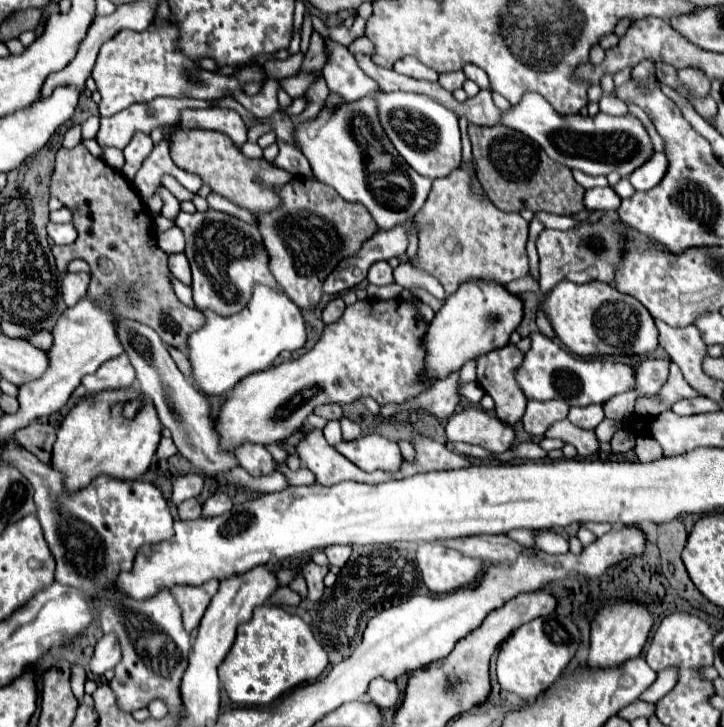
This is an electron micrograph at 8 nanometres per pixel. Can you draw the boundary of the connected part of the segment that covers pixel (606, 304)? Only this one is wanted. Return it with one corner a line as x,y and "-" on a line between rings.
560,281
548,295
542,299
542,311
552,323
552,329
556,331
558,339
576,355
580,357
592,357
592,355
650,355
656,347
656,325
652,321
652,315
648,309
636,301
630,295
624,295
616,291
608,283
590,281
584,285
572,283
572,281

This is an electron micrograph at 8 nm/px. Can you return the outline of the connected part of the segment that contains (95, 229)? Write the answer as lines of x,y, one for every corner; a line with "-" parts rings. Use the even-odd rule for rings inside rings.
80,143
74,149
60,149
56,153
54,173
50,177
50,195
60,199
64,207
72,209
72,223
78,229
78,239
72,245
50,247
58,271
66,273
66,263
72,259
84,259
92,269
92,281
88,287
90,297
102,301
106,293
122,293
122,299
116,299
116,309
122,317
152,327
164,345
188,351
188,335
198,331
206,319
198,309
184,305
172,293
166,267
168,257
162,249
150,247
152,217
148,207
140,201
128,181
124,181
124,175
92,157
-
128,293
138,297
136,307
126,303

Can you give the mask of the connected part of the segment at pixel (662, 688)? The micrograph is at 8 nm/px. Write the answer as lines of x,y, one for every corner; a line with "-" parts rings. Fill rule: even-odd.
664,669
658,673
658,679
650,685
650,689
646,689
642,695
640,695
640,701
646,701
646,703
658,703
666,693
672,691
672,687
676,685
676,671
674,669

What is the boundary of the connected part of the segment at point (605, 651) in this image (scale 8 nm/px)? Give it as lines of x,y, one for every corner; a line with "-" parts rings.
612,601
604,607
600,607
590,623
590,631
592,631
592,645
590,645
590,655
588,655
588,665
592,669
598,667
610,667
610,665
620,665
632,657
638,657
648,633
654,625
654,617
650,615
650,611
640,605
640,603
632,603
632,601

